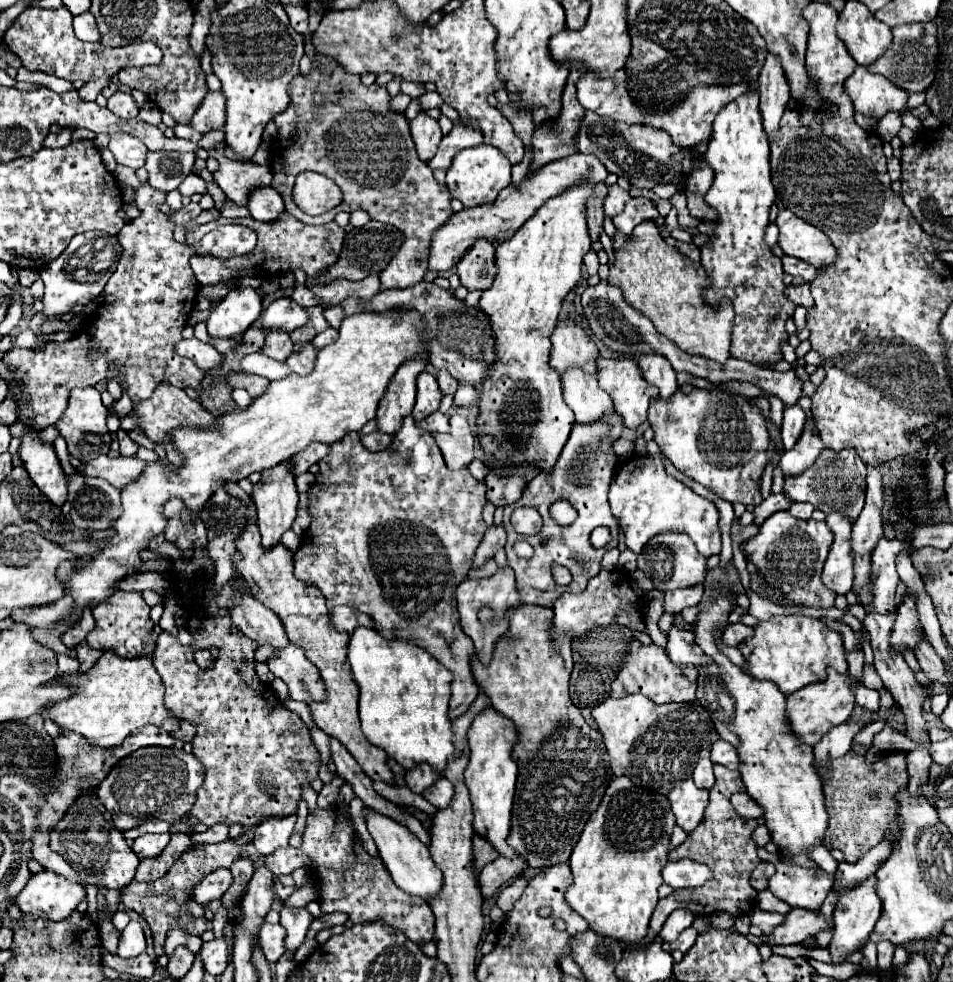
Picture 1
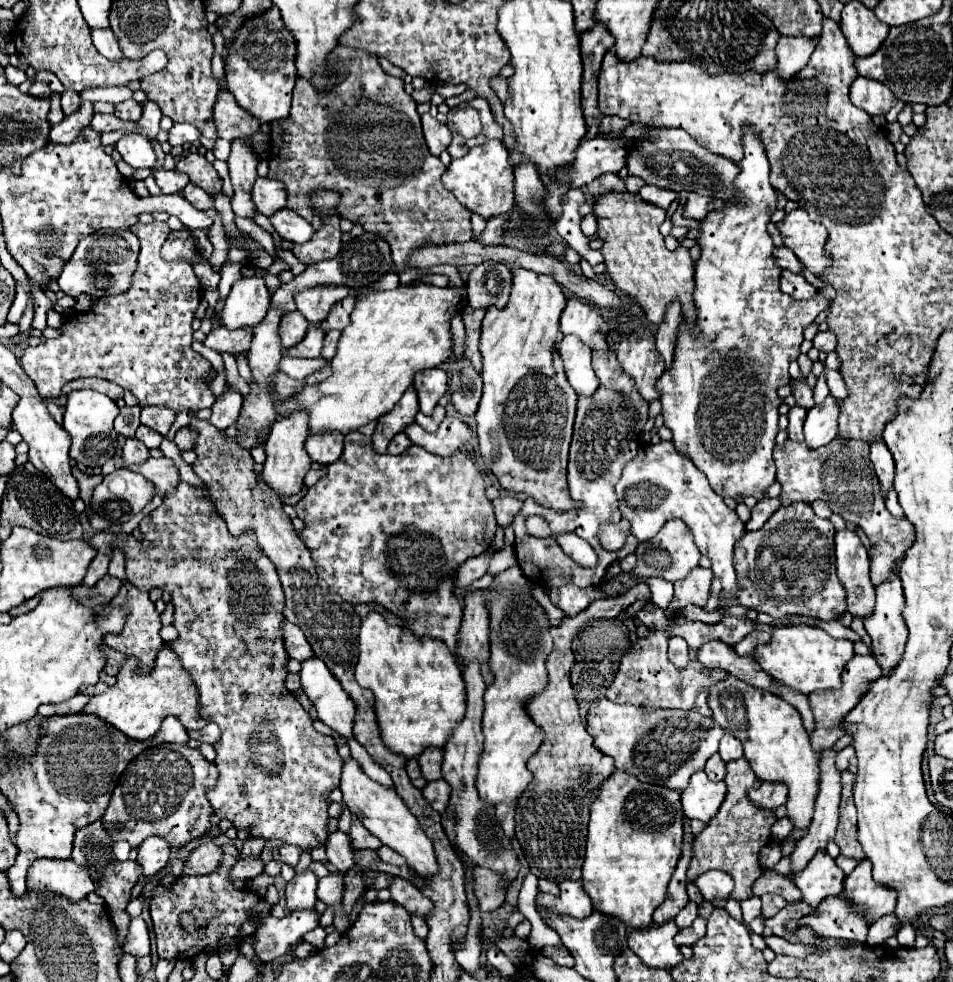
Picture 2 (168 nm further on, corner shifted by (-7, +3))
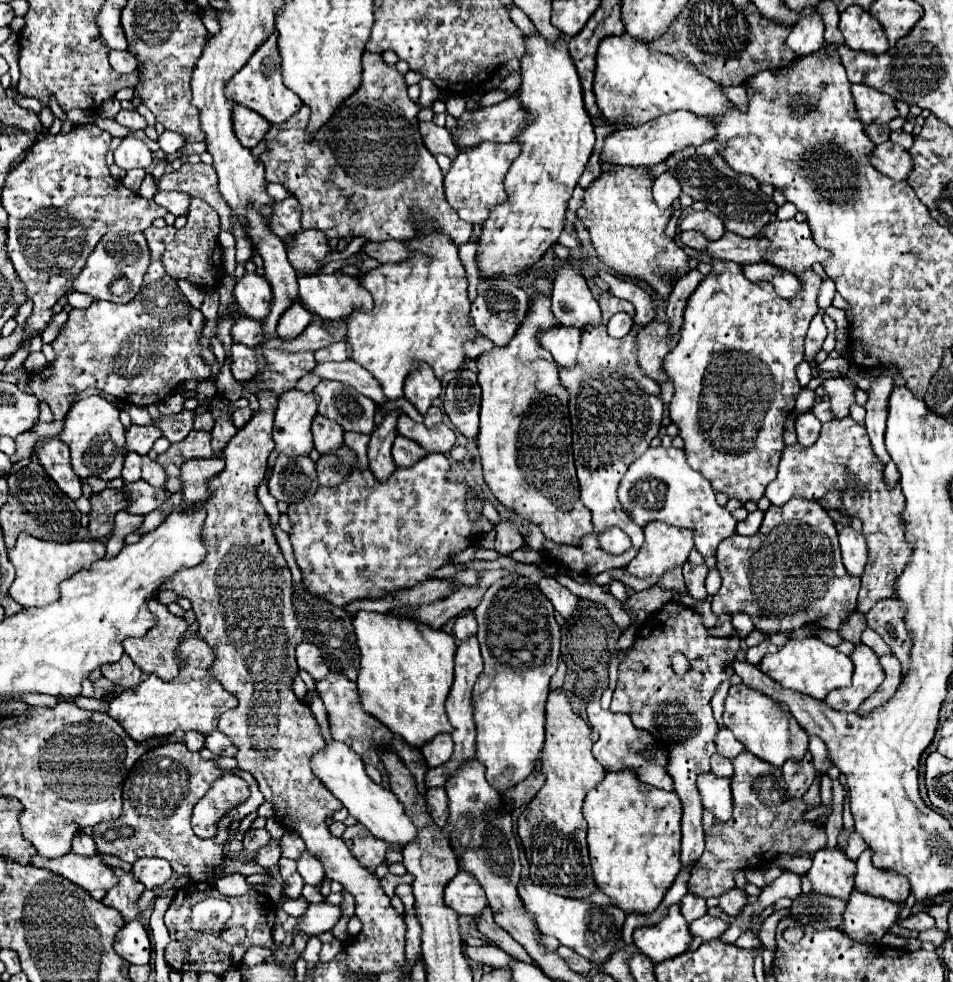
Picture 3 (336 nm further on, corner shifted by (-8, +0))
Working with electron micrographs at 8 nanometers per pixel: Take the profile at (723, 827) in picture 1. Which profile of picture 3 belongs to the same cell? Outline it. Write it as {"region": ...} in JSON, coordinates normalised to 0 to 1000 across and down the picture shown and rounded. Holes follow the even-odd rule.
{"region":[[[779,765],[768,777],[770,830],[764,836],[749,836],[747,844],[741,848],[741,867],[726,883],[722,897],[722,907],[739,915],[758,911],[758,907],[768,905],[770,889],[774,887],[774,883],[802,881],[808,869],[812,868],[835,873],[854,873],[854,869],[867,860],[865,844],[860,844],[858,838],[844,834],[846,818],[842,814],[825,814],[821,783],[808,781],[808,777],[800,773],[791,773],[791,769],[787,769],[785,765]],[[846,838],[850,838],[850,842],[846,842]]]}

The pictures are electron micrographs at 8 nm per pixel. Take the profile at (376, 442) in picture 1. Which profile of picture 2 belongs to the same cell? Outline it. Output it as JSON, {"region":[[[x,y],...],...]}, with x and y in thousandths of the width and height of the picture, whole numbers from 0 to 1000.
{"region":[[[419,440],[419,442],[408,450],[406,460],[408,460],[408,462],[421,462],[421,460],[425,460],[429,454],[431,454],[431,448],[425,444],[425,440]]]}

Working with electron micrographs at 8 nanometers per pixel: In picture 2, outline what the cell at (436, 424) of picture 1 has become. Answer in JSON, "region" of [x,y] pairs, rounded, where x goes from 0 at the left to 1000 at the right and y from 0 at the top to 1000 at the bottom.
{"region":[[[459,413],[456,415],[456,420],[452,422],[452,424],[446,424],[446,422],[438,422],[438,426],[435,426],[435,430],[444,436],[444,438],[450,438],[450,440],[456,440],[459,436],[461,436],[461,432],[463,432],[463,428],[467,426],[467,415],[465,413]]]}

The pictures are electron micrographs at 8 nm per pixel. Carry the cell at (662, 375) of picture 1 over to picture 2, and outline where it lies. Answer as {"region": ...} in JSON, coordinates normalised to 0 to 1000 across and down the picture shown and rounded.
{"region":[[[706,308],[698,320],[696,330],[689,334],[689,340],[687,340],[689,358],[696,363],[700,375],[704,375],[704,371],[706,371],[712,332],[715,332],[715,312],[712,312],[712,308]]]}

